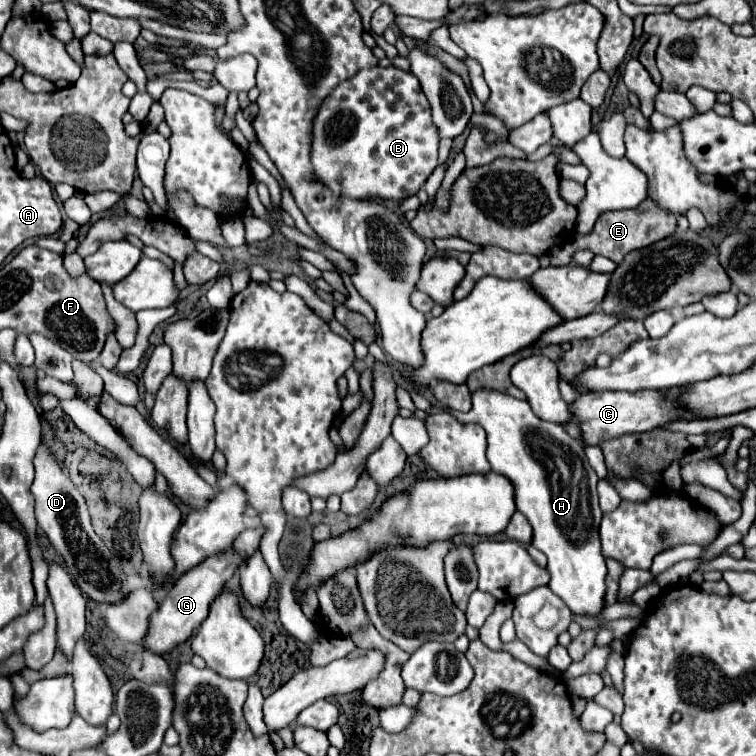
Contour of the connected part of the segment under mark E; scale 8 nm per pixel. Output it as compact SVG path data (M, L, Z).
M645 199L639 207L635 209L623 209L623 211L607 211L603 213L593 231L589 235L575 235L573 243L565 243L561 247L553 247L549 251L551 257L551 265L567 265L569 259L573 257L575 251L579 249L591 249L595 255L603 255L615 263L621 263L621 259L633 251L633 249L641 249L647 247L655 241L661 241L665 237L669 237L677 227L677 219L673 213L669 211L661 211L661 207L657 207L657 203L653 203L653 199Z

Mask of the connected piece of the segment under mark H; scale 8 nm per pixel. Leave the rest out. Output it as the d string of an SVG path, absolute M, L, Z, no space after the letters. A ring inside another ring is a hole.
M473 391L473 409L469 413L457 413L451 411L459 421L463 423L477 423L487 431L487 459L491 463L491 469L499 475L505 475L511 479L515 487L515 503L517 511L521 511L527 521L533 527L533 545L547 555L547 569L551 575L549 589L559 595L565 605L571 609L573 615L585 615L595 617L605 607L605 557L601 555L601 543L599 543L599 523L601 523L601 509L599 509L599 497L597 497L597 475L593 467L589 465L585 451L575 439L569 439L565 429L557 423L549 423L539 419L531 407L529 401L515 399L501 391Z

